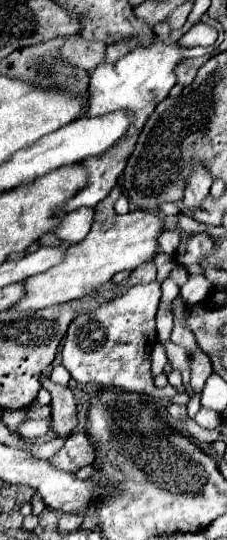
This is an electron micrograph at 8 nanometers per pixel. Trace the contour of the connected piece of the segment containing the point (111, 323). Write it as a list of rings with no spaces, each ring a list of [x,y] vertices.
[[[160,281],[136,285],[126,295],[104,303],[98,309],[72,321],[62,347],[62,365],[70,371],[74,381],[98,381],[104,385],[116,385],[126,391],[146,393],[155,401],[170,399],[178,394],[170,384],[163,388],[156,387],[150,375],[150,353],[156,345],[154,317],[162,297],[160,285]]]

